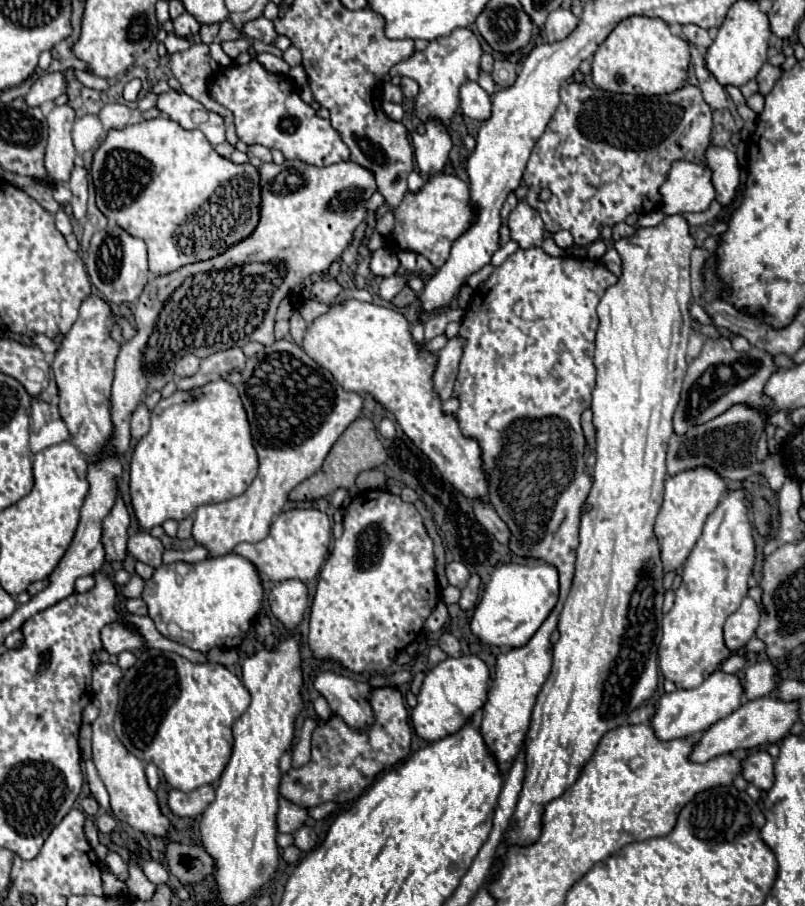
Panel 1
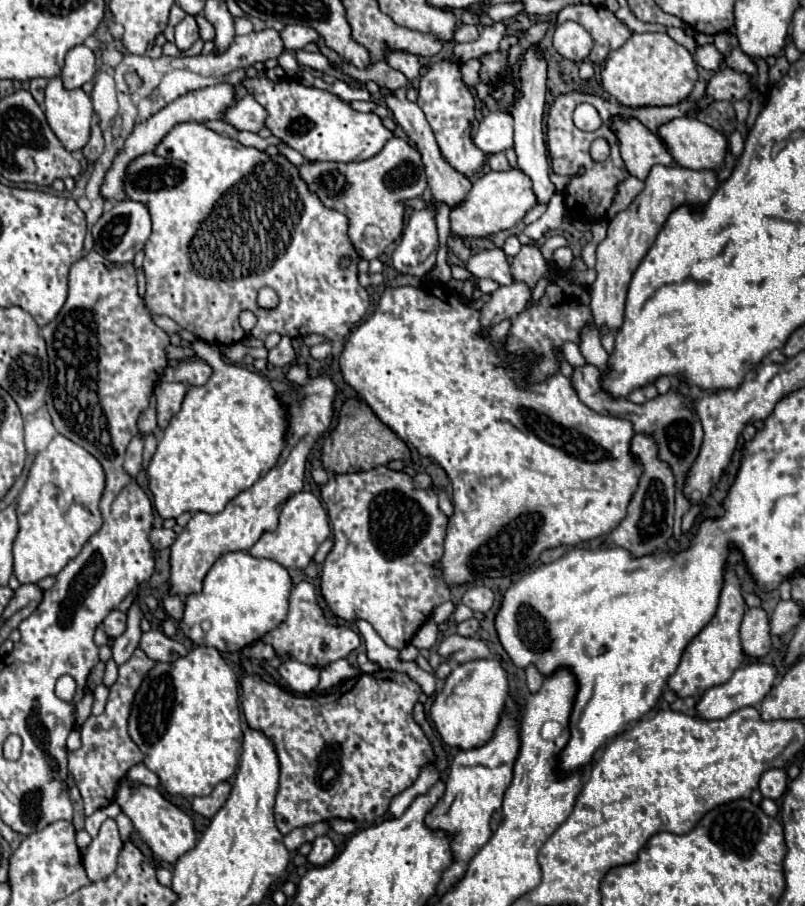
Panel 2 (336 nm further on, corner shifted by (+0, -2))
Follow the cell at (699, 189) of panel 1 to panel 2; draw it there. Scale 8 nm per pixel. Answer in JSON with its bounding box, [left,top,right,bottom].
[611,115,673,179]

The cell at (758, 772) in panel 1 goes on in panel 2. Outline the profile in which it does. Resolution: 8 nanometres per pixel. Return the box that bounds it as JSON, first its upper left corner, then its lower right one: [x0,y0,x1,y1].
[759,769,787,801]

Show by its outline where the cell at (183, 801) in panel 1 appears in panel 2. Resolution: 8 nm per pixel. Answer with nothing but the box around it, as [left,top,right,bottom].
[193,781,231,817]

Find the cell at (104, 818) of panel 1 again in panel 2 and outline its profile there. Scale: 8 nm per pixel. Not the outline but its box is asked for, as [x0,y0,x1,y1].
[83,819,123,881]

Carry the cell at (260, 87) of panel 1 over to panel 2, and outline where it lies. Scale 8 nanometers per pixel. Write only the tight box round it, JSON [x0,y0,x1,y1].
[243,75,393,161]

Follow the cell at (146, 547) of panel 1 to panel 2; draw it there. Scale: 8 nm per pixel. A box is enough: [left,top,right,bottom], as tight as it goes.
[149,529,175,549]

